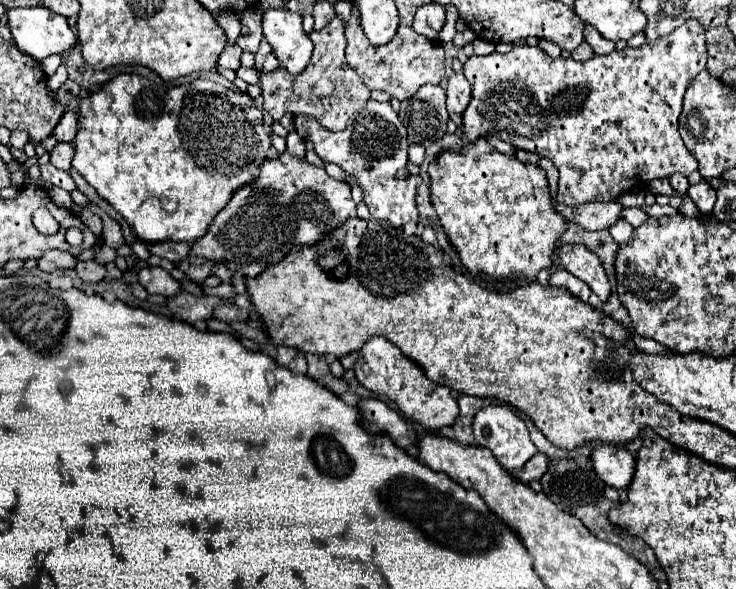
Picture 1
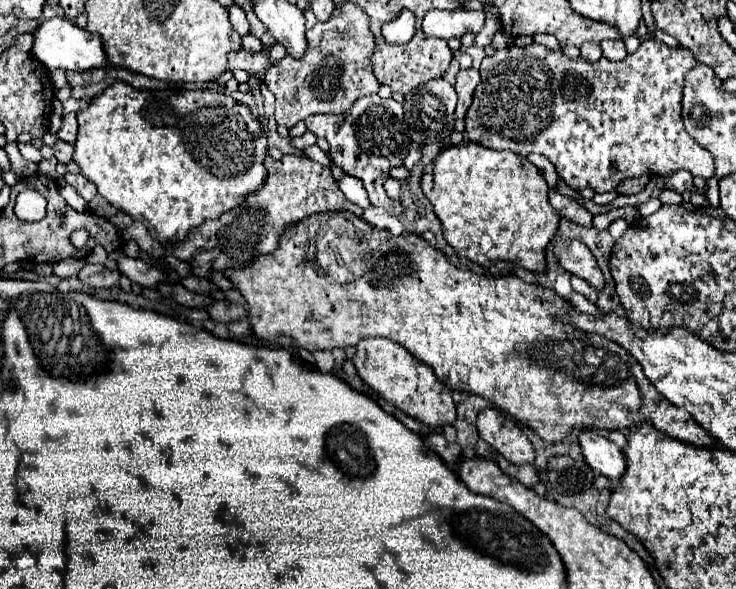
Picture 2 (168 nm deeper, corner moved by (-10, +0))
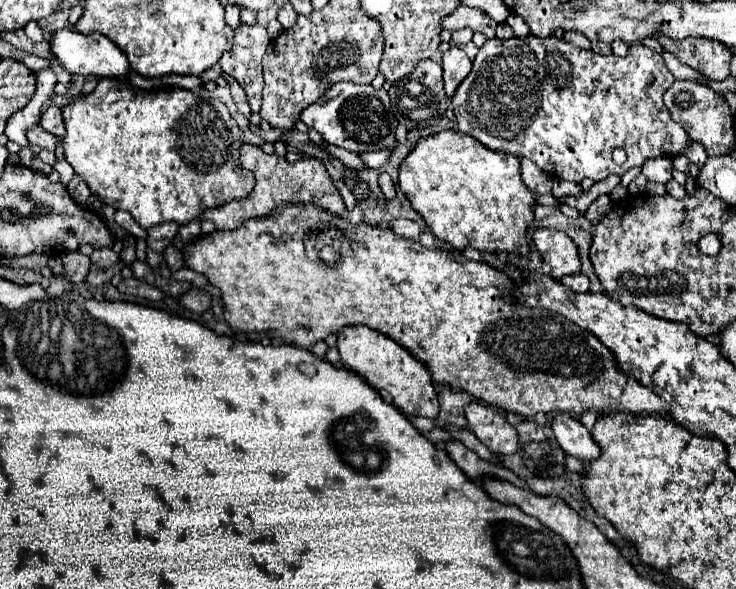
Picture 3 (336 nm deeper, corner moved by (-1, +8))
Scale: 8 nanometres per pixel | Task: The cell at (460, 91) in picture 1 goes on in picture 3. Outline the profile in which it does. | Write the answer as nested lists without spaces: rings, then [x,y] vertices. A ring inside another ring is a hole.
[[[450,46],[446,52],[444,52],[444,88],[446,88],[446,96],[452,98],[456,88],[460,86],[460,82],[470,74],[470,68],[472,68],[472,62],[470,58],[466,56],[466,52],[458,46]]]

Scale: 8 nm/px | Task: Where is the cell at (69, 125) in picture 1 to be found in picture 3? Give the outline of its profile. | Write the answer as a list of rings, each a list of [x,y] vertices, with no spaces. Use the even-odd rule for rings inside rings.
[[[48,106],[48,108],[42,112],[40,126],[42,126],[44,130],[48,130],[50,134],[62,138],[64,132],[66,132],[66,126],[64,126],[64,120],[62,120],[62,110],[60,110],[58,106]]]

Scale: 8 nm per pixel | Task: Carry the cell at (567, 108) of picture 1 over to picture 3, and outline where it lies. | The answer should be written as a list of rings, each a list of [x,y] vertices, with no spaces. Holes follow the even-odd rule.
[[[526,36],[526,38],[510,38],[510,40],[500,40],[500,38],[492,38],[492,40],[486,40],[486,44],[478,50],[474,62],[472,62],[472,72],[464,78],[464,82],[458,86],[456,94],[452,96],[452,110],[454,110],[454,116],[456,116],[456,122],[458,122],[458,130],[462,134],[470,134],[472,138],[476,138],[478,142],[482,142],[486,148],[490,150],[504,150],[512,156],[518,156],[518,158],[530,158],[540,170],[552,174],[552,176],[558,176],[558,178],[564,178],[564,180],[570,180],[570,182],[580,182],[582,178],[592,178],[594,182],[600,182],[604,180],[608,174],[626,174],[630,168],[634,166],[642,166],[648,158],[658,158],[658,156],[678,156],[682,154],[682,150],[688,148],[690,144],[690,138],[686,136],[686,130],[676,124],[674,120],[670,120],[670,114],[666,112],[666,106],[662,102],[662,96],[664,92],[670,88],[670,84],[674,82],[674,76],[672,72],[666,68],[664,64],[664,58],[646,48],[644,44],[632,44],[630,50],[628,50],[628,56],[620,58],[620,56],[602,56],[602,54],[596,54],[592,50],[582,50],[582,48],[576,48],[574,44],[566,42],[566,40],[560,40],[556,36],[550,36],[550,38],[538,38],[538,36]],[[616,148],[622,148],[628,156],[628,160],[618,166],[614,164],[612,160],[612,152]]]

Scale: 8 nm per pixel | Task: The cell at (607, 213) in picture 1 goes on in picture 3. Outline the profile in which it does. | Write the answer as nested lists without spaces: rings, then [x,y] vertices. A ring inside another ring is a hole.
[[[520,160],[522,162],[522,180],[534,194],[550,194],[552,190],[552,176],[546,176],[546,172],[538,170],[532,160]]]

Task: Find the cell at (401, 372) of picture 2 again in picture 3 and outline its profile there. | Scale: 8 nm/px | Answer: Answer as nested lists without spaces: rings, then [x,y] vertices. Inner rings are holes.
[[[346,326],[336,336],[342,364],[348,370],[356,372],[360,378],[364,378],[372,388],[386,394],[404,414],[426,418],[438,416],[440,402],[432,386],[430,370],[396,340],[390,340],[390,336],[366,326]]]

